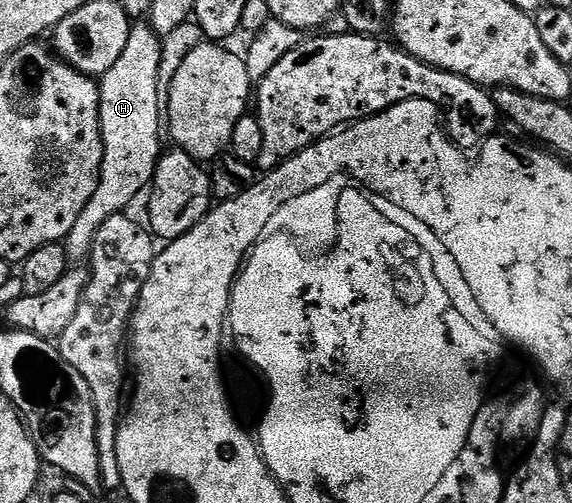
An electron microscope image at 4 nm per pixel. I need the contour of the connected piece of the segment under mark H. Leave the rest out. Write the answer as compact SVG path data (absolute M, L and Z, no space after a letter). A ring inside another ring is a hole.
M132 24L129 43L125 43L121 59L117 59L99 81L99 122L103 136L101 175L93 199L85 203L85 211L81 211L77 223L73 223L73 231L65 238L68 262L86 262L91 255L93 239L97 239L97 231L101 231L105 219L124 212L128 208L126 205L155 180L155 168L161 156L157 81L162 45L163 37L150 24Z

